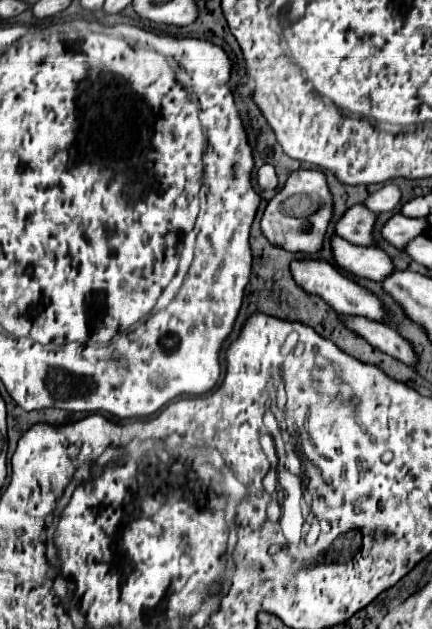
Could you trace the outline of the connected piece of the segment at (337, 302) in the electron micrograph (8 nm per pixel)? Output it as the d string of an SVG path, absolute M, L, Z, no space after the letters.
M294 259L290 263L290 271L292 271L292 279L296 281L298 287L302 287L306 293L310 295L318 295L320 299L324 299L330 307L334 307L340 313L346 315L364 315L370 317L374 321L382 321L384 319L384 309L382 309L382 301L368 293L366 289L362 289L360 285L356 285L354 281L350 281L348 277L344 277L334 265L330 265L328 261L316 261L316 259Z

